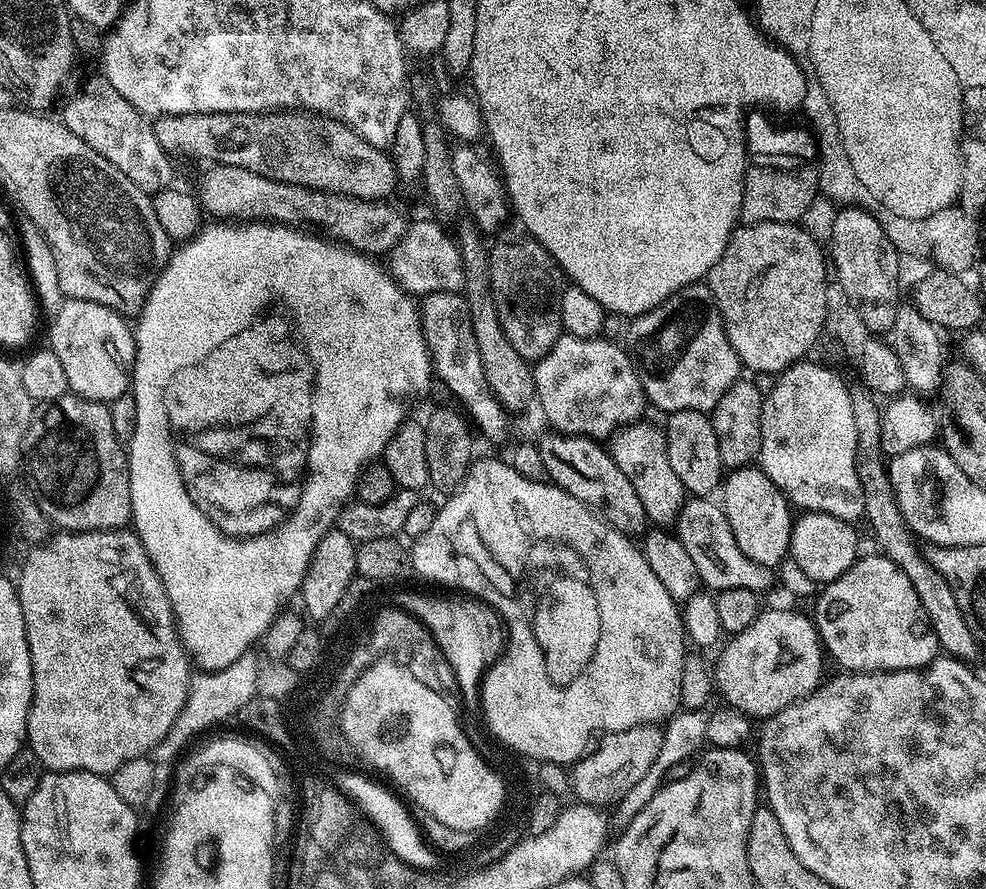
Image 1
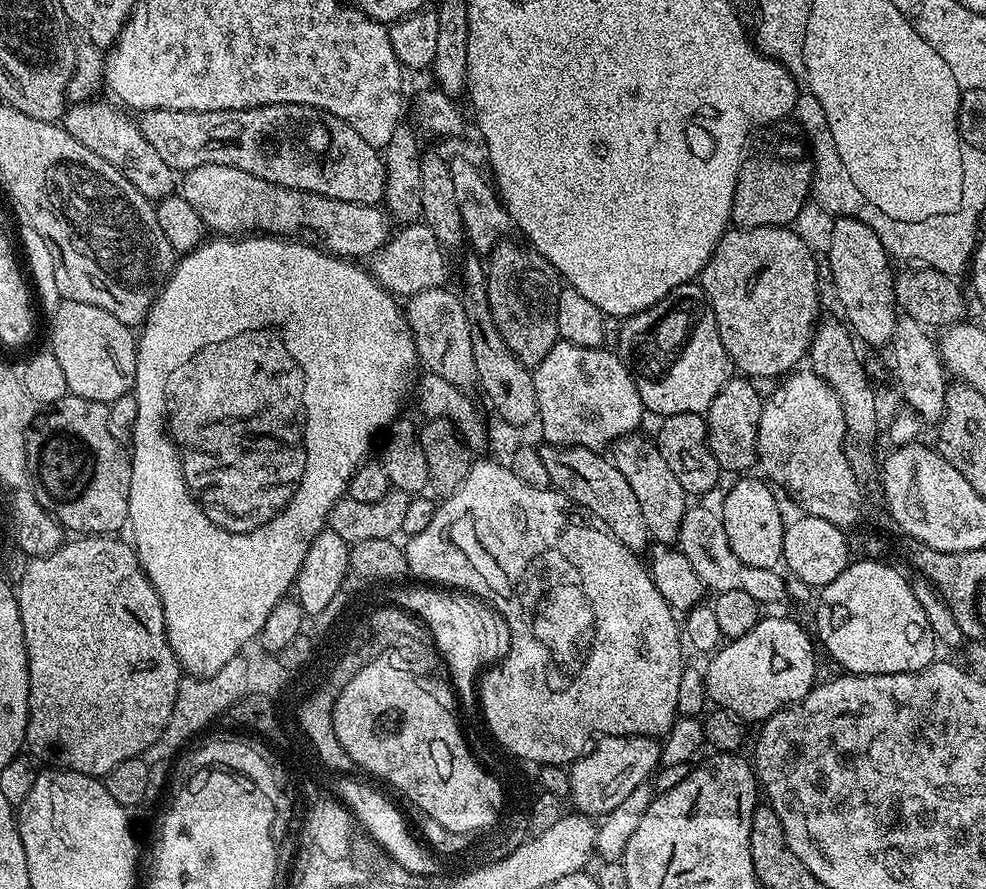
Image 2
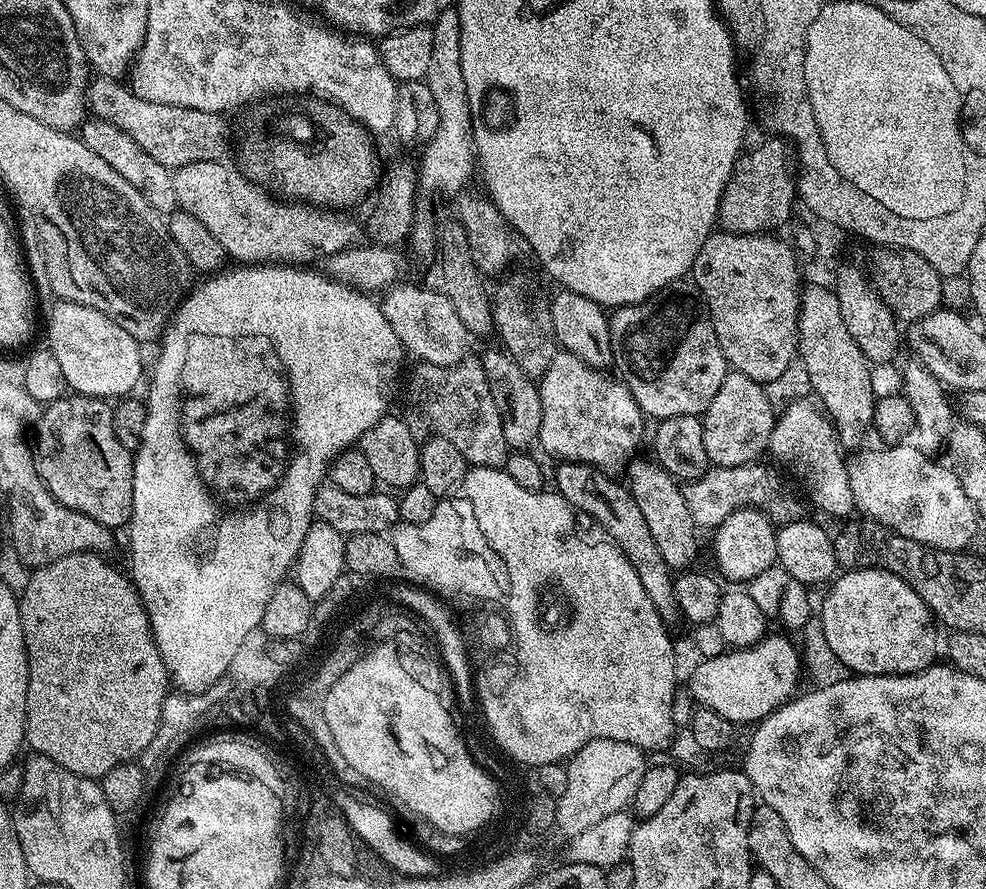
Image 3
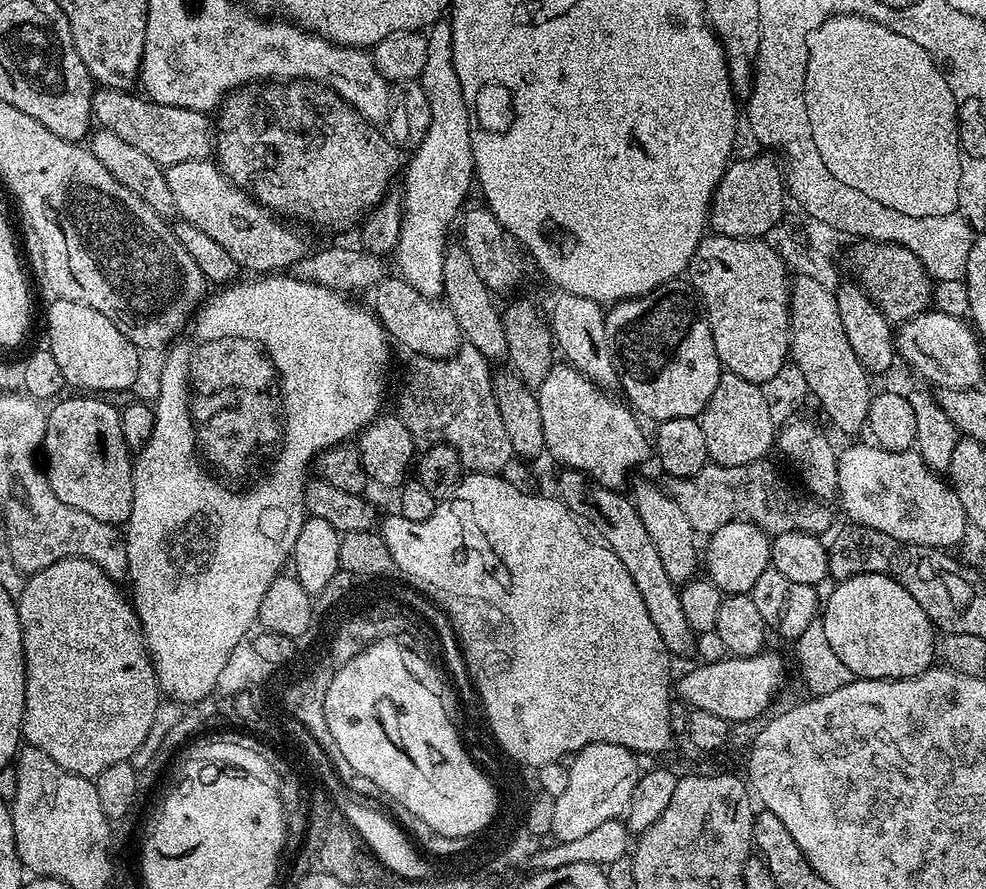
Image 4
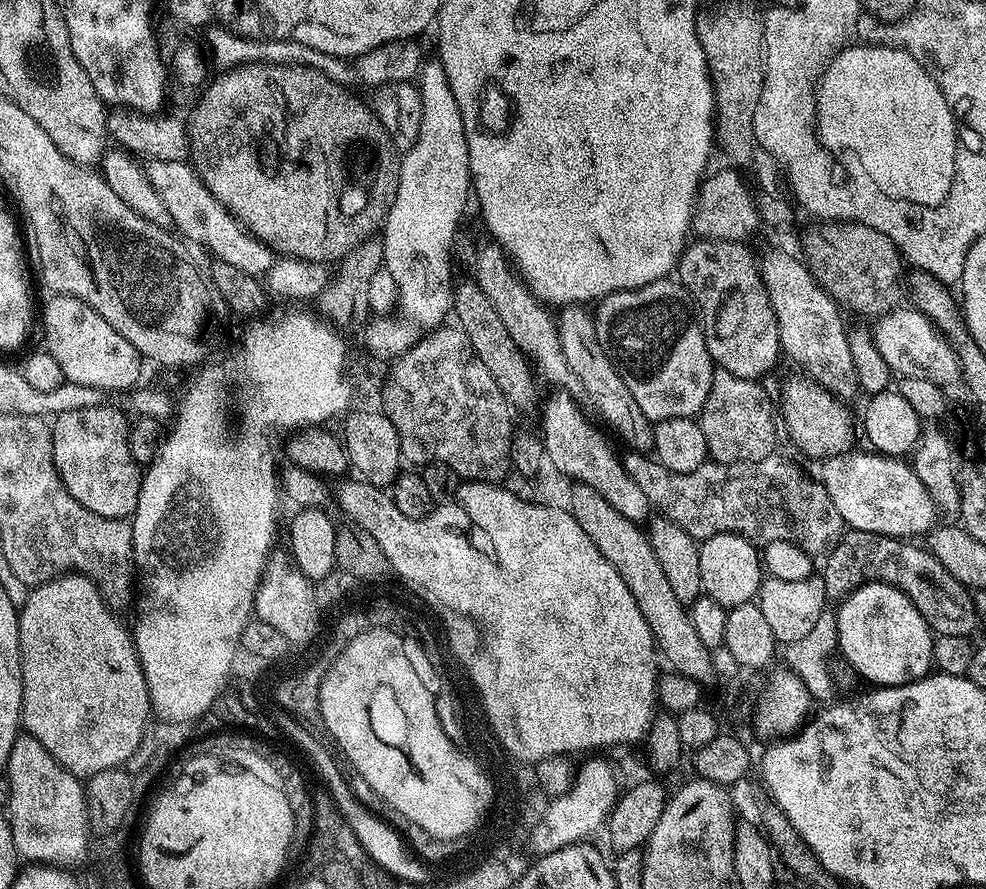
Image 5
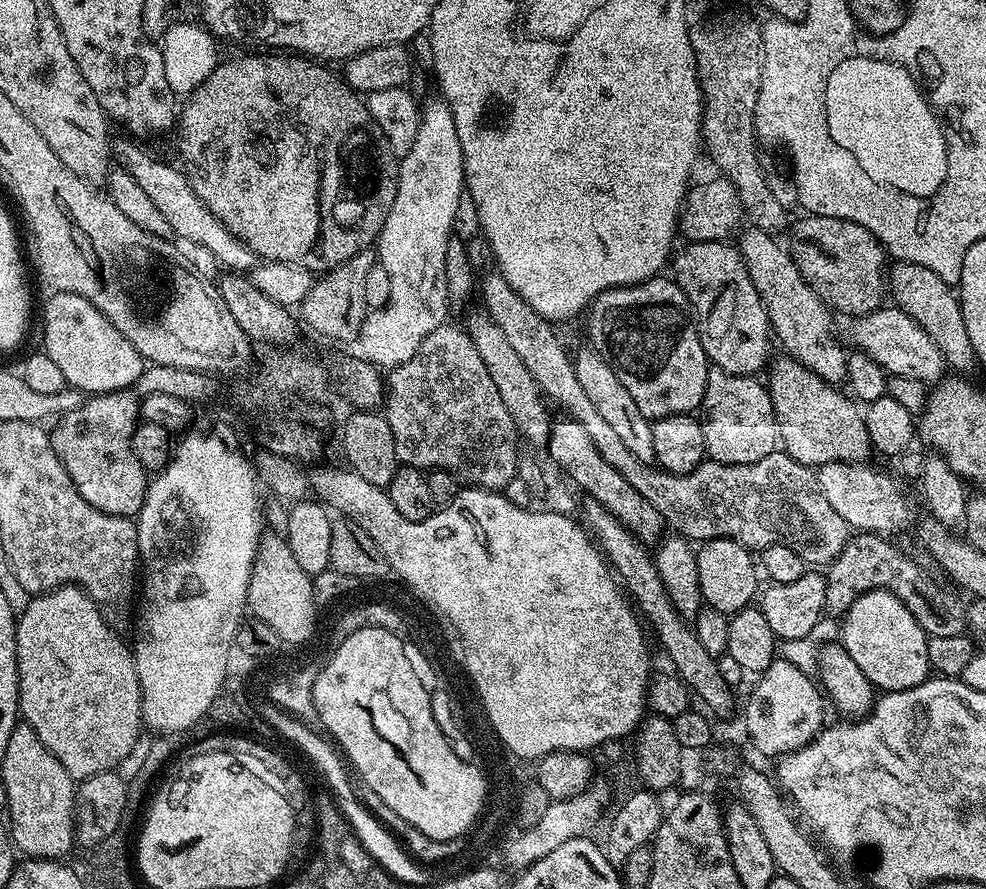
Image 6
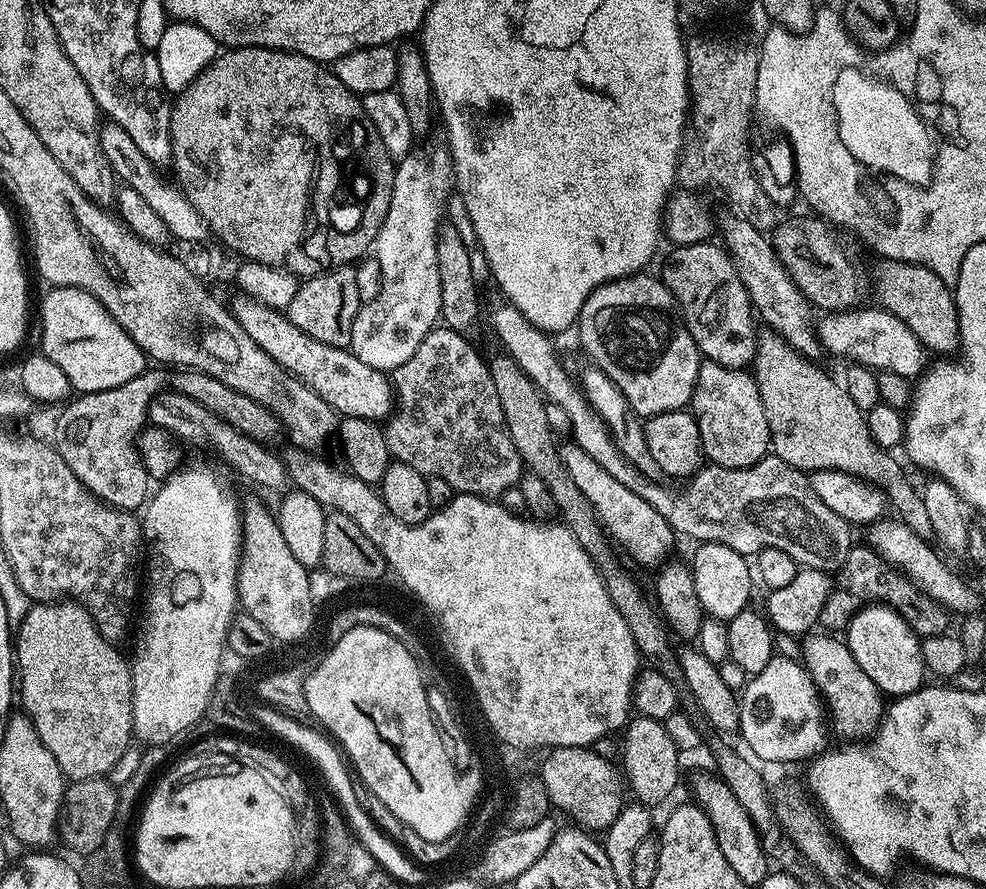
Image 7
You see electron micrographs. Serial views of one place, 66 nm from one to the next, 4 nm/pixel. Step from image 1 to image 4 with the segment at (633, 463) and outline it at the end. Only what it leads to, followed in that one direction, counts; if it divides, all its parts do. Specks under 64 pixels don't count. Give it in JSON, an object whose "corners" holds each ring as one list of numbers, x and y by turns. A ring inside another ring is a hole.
{"corners":[[648,480,637,482,636,489,630,492,630,499,638,510,638,518,642,518,642,526,646,526,650,539,654,541,654,546,658,549,666,575,677,586,688,583,697,575,696,567,701,567,702,552,701,549,696,549,698,533,694,530,694,526,690,526,678,502,674,502,674,498,668,495,661,485,659,488]]}

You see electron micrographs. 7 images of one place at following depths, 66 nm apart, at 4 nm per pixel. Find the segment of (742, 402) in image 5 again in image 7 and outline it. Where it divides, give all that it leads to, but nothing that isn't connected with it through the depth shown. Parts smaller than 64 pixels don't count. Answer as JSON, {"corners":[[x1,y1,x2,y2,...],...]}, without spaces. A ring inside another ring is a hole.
{"corners":[[704,360,698,370,690,411,696,417,705,457,717,468,749,468,769,455,772,435,751,371]]}

